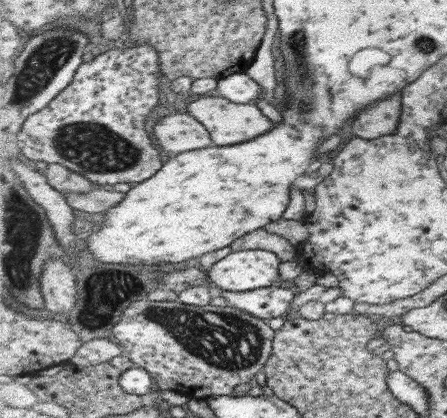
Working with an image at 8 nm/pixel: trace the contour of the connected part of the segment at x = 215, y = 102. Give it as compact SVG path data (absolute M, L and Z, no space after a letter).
M216 93L201 96L199 99L191 101L188 106L182 108L195 118L198 118L210 131L211 138L217 146L231 146L239 142L253 140L257 136L267 134L275 124L257 108L255 102L247 104L237 104L227 98L223 98Z

